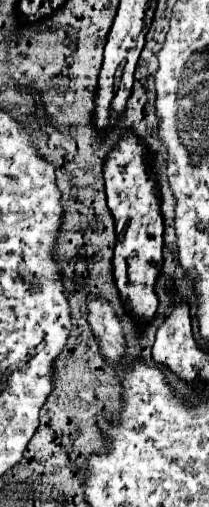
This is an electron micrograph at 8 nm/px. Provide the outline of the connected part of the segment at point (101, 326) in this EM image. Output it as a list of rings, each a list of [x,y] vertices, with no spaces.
[[[102,300],[88,302],[88,310],[88,322],[92,326],[94,336],[100,342],[100,350],[106,356],[106,360],[116,366],[118,358],[124,354],[124,336],[120,320],[116,318],[112,306]]]

